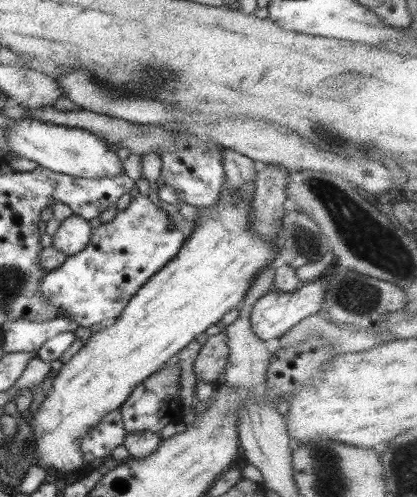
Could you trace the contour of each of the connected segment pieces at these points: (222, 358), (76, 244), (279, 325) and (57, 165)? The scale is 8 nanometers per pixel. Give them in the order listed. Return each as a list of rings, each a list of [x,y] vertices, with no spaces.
[[[220,331],[209,336],[195,358],[193,373],[195,379],[213,384],[224,370],[228,358],[227,336]]]
[[[71,215],[60,222],[56,233],[52,237],[51,247],[70,257],[87,246],[91,238],[89,221],[80,216]]]
[[[311,280],[301,283],[300,287],[292,293],[269,290],[263,296],[259,296],[251,306],[249,323],[251,323],[253,334],[263,343],[275,338],[279,339],[301,319],[315,314],[321,308],[323,295],[325,295],[325,280]]]
[[[13,119],[12,124],[4,128],[3,142],[9,146],[10,156],[20,156],[35,162],[44,169],[51,172],[71,175],[79,178],[113,177],[123,173],[121,160],[117,158],[116,152],[111,151],[103,139],[95,137],[85,130],[75,129],[74,127],[56,126],[46,124],[37,119]]]

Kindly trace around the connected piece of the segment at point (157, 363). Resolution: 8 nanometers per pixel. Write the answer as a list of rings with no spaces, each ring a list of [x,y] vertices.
[[[222,148],[221,154],[223,154],[225,187],[231,202],[225,202],[219,195],[213,206],[197,207],[198,218],[177,254],[136,290],[117,319],[105,324],[103,330],[90,334],[86,345],[83,345],[69,362],[63,364],[57,375],[52,376],[45,384],[43,402],[31,417],[27,418],[31,436],[26,447],[23,447],[21,458],[28,467],[36,465],[56,473],[73,471],[83,465],[84,460],[77,440],[83,434],[87,434],[87,430],[93,428],[110,411],[119,409],[145,378],[164,367],[169,358],[185,348],[191,340],[195,340],[197,335],[205,332],[211,325],[217,324],[225,312],[239,308],[257,271],[263,265],[274,262],[274,258],[278,258],[277,242],[265,242],[249,226],[253,197],[245,202],[241,202],[241,198],[233,202],[235,189],[239,191],[241,183],[247,181],[254,183],[256,163],[231,149]]]

